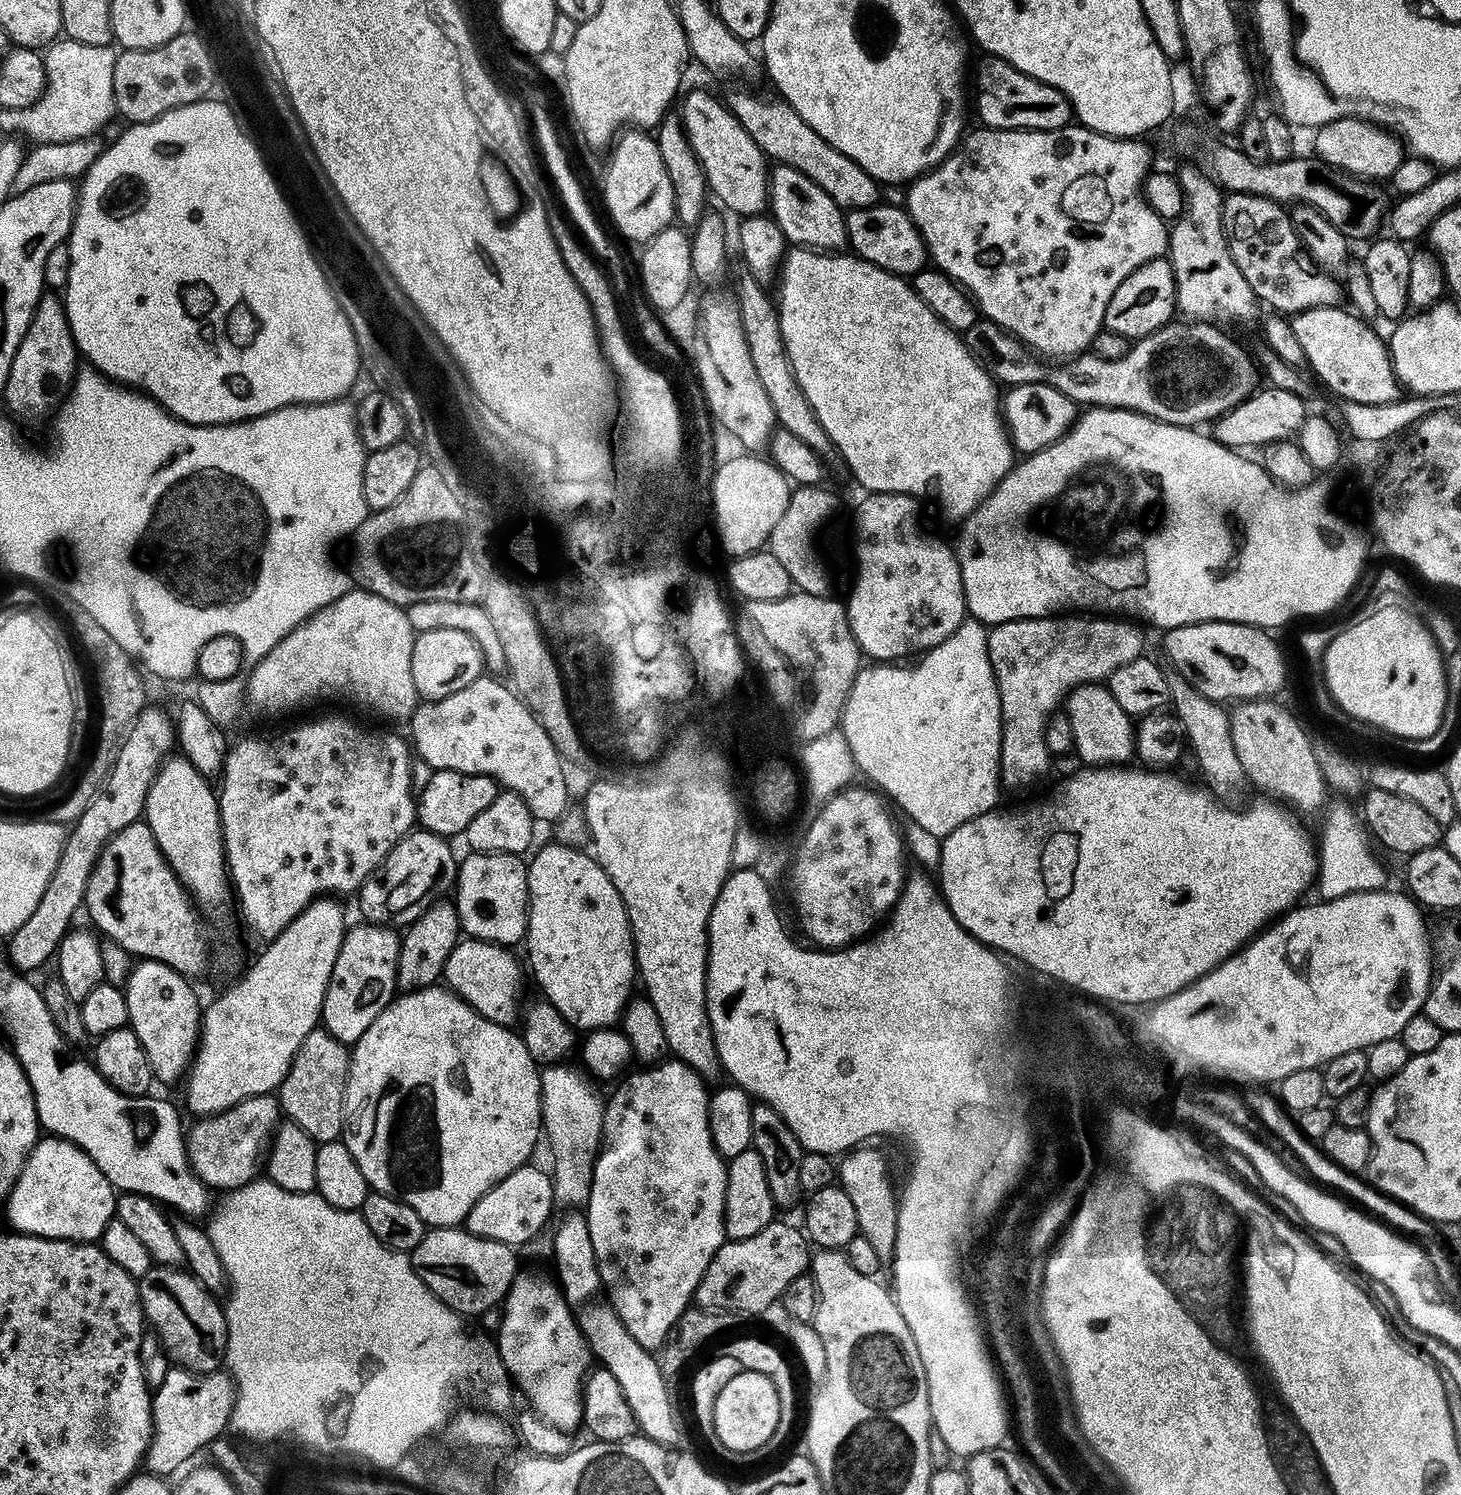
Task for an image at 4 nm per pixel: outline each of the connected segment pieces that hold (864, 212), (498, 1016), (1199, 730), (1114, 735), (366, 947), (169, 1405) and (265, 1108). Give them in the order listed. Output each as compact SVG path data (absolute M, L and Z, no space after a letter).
M881 202L869 208L851 209L846 217L847 247L860 259L901 278L915 276L929 263L928 247L903 207Z
M471 938L461 939L446 958L442 980L457 996L461 996L479 1016L484 1016L490 1022L512 1026L515 1025L515 1020L517 1023L522 1016L520 991L524 988L524 976L520 973L519 962L508 952L511 951L502 944Z
M1167 669L1164 676L1168 686L1169 701L1175 715L1180 719L1187 741L1189 738L1192 744L1200 770L1206 780L1205 785L1216 794L1240 787L1241 784L1244 784L1246 777L1244 768L1234 750L1233 736L1229 730L1228 712L1219 703L1204 697L1176 669Z
M1103 683L1079 684L1066 696L1066 715L1072 731L1072 743L1075 755L1079 755L1090 766L1118 766L1127 763L1135 753L1134 724L1129 714L1112 697L1111 690Z
M360 922L357 928L349 927L344 934L344 941L338 950L338 958L334 962L334 970L330 974L330 982L326 986L326 998L320 1011L322 1027L343 1044L353 1045L366 1030L370 1030L370 1022L382 1014L382 1010L397 995L396 971L398 970L401 937L392 933L390 927L383 923Z
M181 1366L169 1367L152 1396L152 1437L142 1461L145 1469L166 1478L200 1448L221 1437L229 1427L234 1400L235 1385L227 1371L195 1373Z
M275 1095L255 1096L238 1102L233 1108L227 1108L219 1112L217 1116L205 1116L195 1121L193 1128L189 1127L186 1132L186 1143L188 1145L188 1160L192 1164L197 1176L208 1185L209 1189L224 1188L231 1190L241 1188L248 1184L257 1175L256 1167L261 1167L266 1153L272 1143L277 1124L281 1123L282 1109L280 1101Z

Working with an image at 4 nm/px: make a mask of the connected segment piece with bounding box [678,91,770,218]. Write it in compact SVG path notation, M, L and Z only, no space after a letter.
M708 92L683 93L679 101L678 115L680 123L684 125L684 133L688 136L690 146L698 158L704 171L704 179L708 182L711 195L716 195L732 212L737 212L737 217L759 216L769 207L769 173L770 168L766 163L764 151L756 145L754 138L746 134L746 130L734 118L734 114L723 103L720 104Z

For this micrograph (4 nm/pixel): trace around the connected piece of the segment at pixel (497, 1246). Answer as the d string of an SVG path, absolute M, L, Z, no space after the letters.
M463 1227L434 1228L425 1231L422 1242L410 1253L412 1269L422 1278L442 1303L465 1318L480 1318L484 1312L495 1309L508 1293L516 1276L518 1265L513 1245L487 1240Z

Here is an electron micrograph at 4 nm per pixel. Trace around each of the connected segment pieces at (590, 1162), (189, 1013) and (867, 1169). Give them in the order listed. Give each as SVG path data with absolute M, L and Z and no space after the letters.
M565 1063L553 1064L553 1065L545 1065L541 1069L540 1073L540 1115L541 1115L541 1127L546 1140L549 1140L551 1146L550 1150L552 1152L552 1156L555 1160L554 1162L554 1170L552 1169L552 1177L553 1177L553 1201L557 1205L564 1205L565 1208L578 1208L587 1203L589 1198L589 1190L592 1185L592 1168L595 1164L596 1155L599 1152L600 1138L603 1135L603 1126L604 1126L604 1110L606 1107L605 1101L600 1100L599 1096L595 1094L593 1088L582 1078L581 1074L576 1072L574 1069L568 1067L570 1065Z
M147 958L131 965L131 971L122 984L128 1023L134 1034L138 1034L138 1042L142 1042L142 1050L146 1050L152 1075L159 1083L160 1080L164 1084L183 1081L196 1054L202 1003L188 984L191 984L189 977L180 975L168 964Z
M858 1146L851 1149L838 1164L838 1182L850 1202L854 1205L856 1224L859 1233L871 1244L874 1253L882 1266L892 1263L893 1248L897 1240L897 1210L899 1208L895 1187L892 1188L888 1174L888 1164L882 1153L869 1146Z

